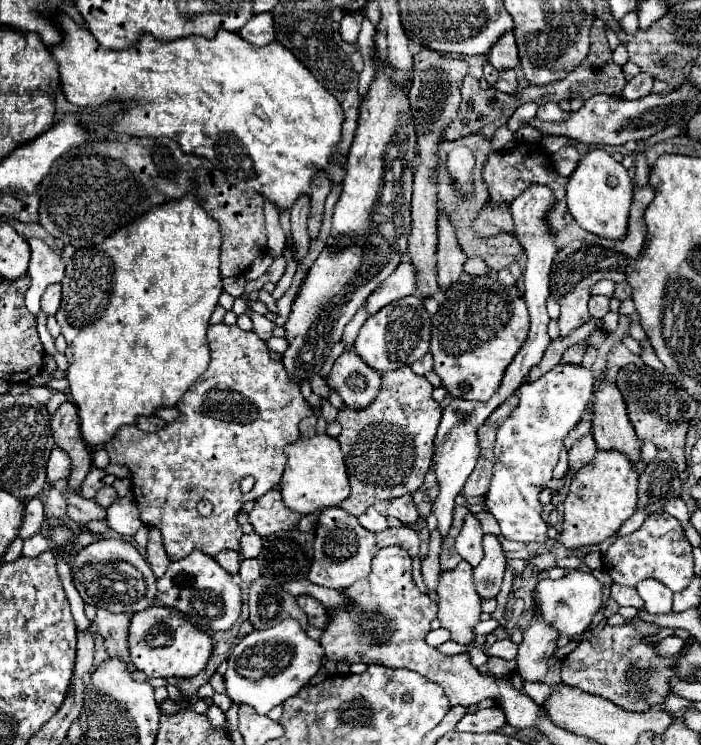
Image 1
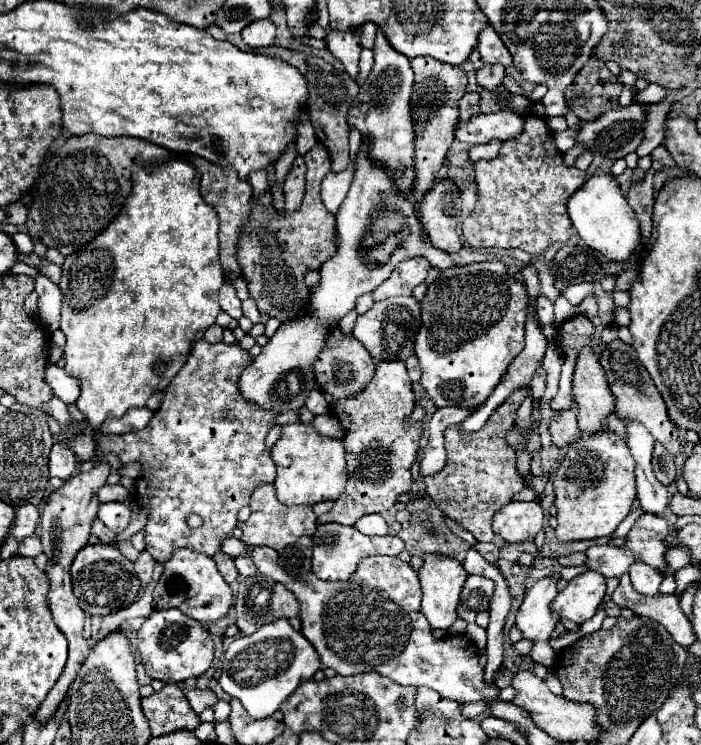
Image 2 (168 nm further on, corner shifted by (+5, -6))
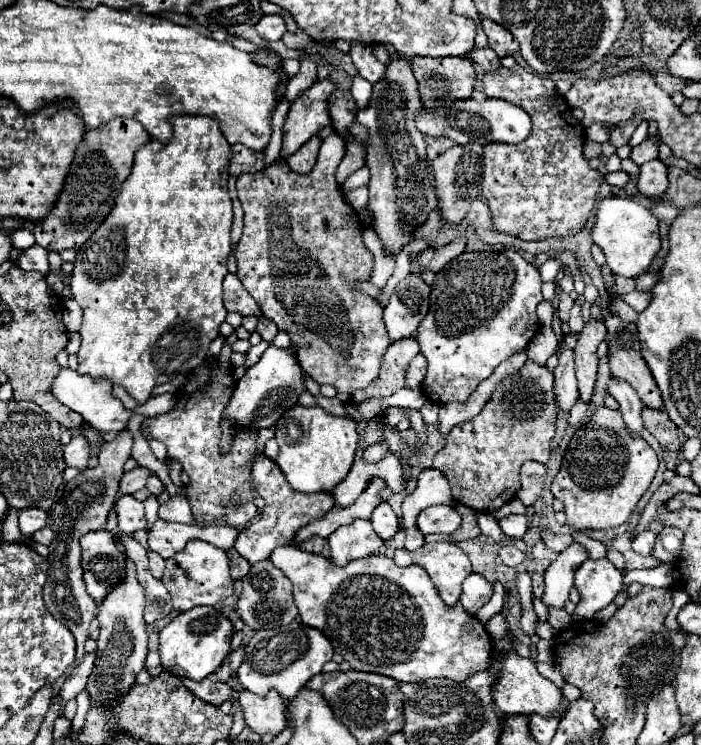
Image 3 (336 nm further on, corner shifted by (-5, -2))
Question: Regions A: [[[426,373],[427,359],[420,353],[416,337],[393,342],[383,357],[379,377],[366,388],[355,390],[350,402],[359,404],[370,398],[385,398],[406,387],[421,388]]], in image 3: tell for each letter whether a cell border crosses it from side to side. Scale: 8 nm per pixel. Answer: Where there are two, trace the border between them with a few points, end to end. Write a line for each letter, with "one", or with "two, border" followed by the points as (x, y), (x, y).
A: two, border (419, 353), (409, 362), (406, 368), (406, 386)

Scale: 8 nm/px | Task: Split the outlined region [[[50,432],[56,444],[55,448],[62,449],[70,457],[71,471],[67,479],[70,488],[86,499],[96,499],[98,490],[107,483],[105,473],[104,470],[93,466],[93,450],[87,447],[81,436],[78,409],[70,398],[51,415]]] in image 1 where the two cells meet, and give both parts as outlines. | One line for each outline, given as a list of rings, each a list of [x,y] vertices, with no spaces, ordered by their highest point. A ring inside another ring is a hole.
[[[70,398],[51,415],[50,432],[55,448],[62,449],[70,457],[68,485],[74,492],[81,494],[82,483],[93,467],[93,450],[87,447],[81,436],[78,409]]]
[[[92,467],[82,483],[81,495],[86,499],[96,499],[98,490],[106,484],[104,470]]]

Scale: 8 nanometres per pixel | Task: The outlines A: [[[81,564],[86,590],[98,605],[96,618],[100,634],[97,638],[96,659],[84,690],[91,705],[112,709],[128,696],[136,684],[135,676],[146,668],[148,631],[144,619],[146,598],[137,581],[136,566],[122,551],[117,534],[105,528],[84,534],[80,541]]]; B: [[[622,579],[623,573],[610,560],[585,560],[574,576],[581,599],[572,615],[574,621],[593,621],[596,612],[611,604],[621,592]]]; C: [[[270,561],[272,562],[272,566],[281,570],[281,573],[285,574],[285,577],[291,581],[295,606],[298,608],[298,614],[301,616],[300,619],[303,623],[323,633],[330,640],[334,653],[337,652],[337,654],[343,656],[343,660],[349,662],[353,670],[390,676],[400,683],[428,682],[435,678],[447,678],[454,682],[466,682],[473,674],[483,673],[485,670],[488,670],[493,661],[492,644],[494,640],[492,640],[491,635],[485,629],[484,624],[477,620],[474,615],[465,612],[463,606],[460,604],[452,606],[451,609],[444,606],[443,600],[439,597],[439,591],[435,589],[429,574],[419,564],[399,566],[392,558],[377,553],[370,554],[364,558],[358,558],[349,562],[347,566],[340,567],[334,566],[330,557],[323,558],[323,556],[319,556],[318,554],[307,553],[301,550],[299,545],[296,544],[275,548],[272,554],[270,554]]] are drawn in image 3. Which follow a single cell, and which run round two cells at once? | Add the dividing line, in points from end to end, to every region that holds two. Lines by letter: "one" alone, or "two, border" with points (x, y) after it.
A: two, border (127, 560), (125, 562), (124, 578), (99, 605)
B: one
C: one

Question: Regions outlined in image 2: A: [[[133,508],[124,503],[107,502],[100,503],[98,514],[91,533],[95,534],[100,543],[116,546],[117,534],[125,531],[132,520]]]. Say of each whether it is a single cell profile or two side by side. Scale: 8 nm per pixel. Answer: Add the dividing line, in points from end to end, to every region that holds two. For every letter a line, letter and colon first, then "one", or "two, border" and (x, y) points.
A: two, border (97, 519), (107, 526), (116, 534)

